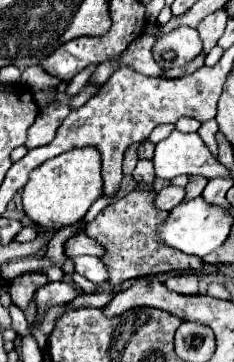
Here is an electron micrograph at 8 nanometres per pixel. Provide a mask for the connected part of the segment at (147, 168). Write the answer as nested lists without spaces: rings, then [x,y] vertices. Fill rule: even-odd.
[[[140,159],[136,169],[134,169],[134,175],[132,175],[138,183],[152,183],[156,179],[154,175],[154,165],[152,161],[146,161],[146,159]]]

